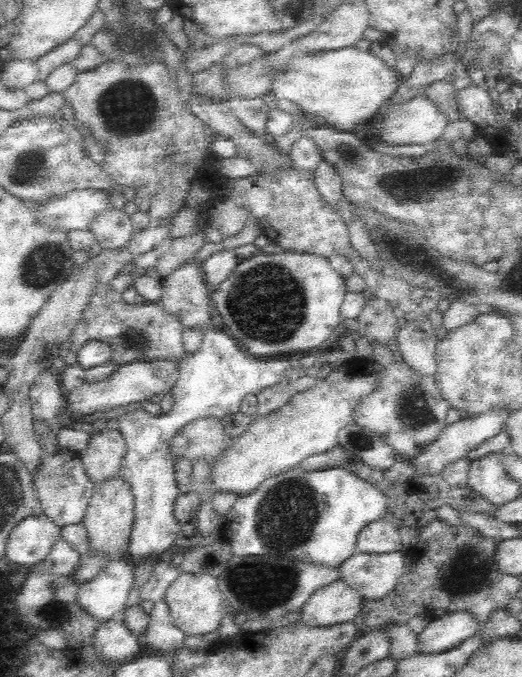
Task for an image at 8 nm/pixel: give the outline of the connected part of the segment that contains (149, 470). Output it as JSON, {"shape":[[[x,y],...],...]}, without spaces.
{"shape":[[[210,327],[204,331],[201,347],[196,352],[186,352],[177,362],[178,380],[172,386],[174,404],[166,413],[151,415],[147,411],[140,409],[130,410],[126,414],[119,414],[116,418],[117,429],[126,441],[126,454],[121,463],[121,479],[125,480],[131,488],[134,495],[134,526],[130,543],[128,545],[128,554],[132,555],[133,564],[138,565],[148,559],[155,559],[166,552],[168,548],[175,545],[178,537],[184,534],[184,525],[176,520],[174,506],[176,499],[183,494],[178,487],[175,477],[175,458],[172,455],[172,442],[174,436],[186,426],[199,418],[214,416],[224,418],[227,414],[234,414],[242,406],[242,400],[248,394],[257,396],[262,390],[273,388],[274,384],[280,382],[291,382],[303,375],[304,368],[298,360],[286,360],[286,358],[258,358],[250,356],[235,338],[210,330]]]}

